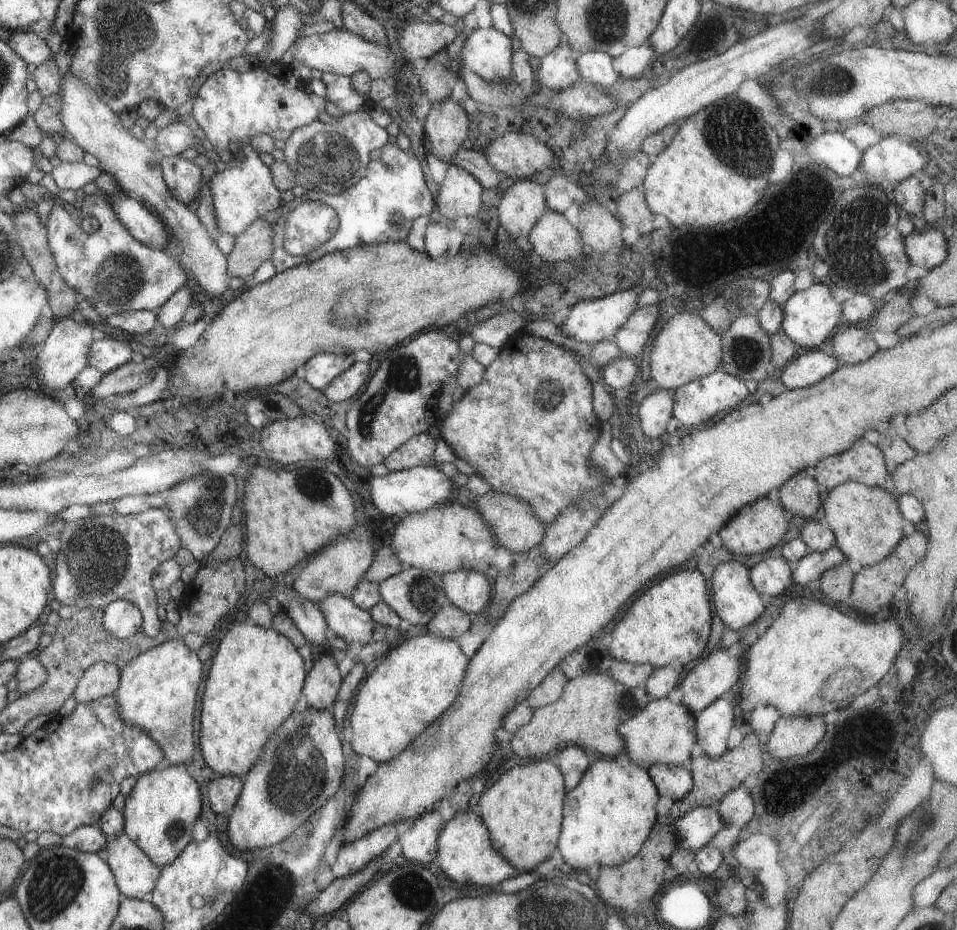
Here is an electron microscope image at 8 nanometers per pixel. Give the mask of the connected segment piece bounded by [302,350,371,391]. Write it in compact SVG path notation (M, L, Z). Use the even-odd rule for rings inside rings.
M365 350L348 353L319 353L302 364L305 382L314 389L322 390L335 377L346 371L354 362L368 363L370 353Z

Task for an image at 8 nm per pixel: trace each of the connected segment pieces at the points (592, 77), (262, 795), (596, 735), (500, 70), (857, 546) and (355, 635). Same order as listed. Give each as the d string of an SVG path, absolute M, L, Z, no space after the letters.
M603 51L580 53L576 58L579 78L593 87L608 89L618 77L618 73L611 67L612 59Z
M307 706L301 712L294 711L277 727L275 732L269 735L265 741L261 754L255 761L255 764L240 778L242 787L238 794L235 804L232 806L231 814L227 819L227 840L237 848L237 850L253 850L254 848L263 848L271 846L286 839L297 827L303 824L316 810L323 807L326 802L338 791L344 775L344 756L341 752L341 735L335 728L335 723L331 714L331 707L323 710Z
M583 673L565 683L557 700L534 709L531 720L513 733L507 746L521 758L545 757L551 748L559 749L559 746L563 748L569 744L593 750L601 757L618 758L622 755L623 746L618 726L651 700L642 685L626 687L608 674Z
M493 27L467 31L460 50L460 65L476 73L481 79L497 83L511 83L509 38Z
M845 481L832 488L820 504L823 522L808 520L798 537L813 552L837 547L854 568L867 567L881 562L894 551L904 538L903 524L896 498L883 487L870 487L855 481Z
M329 593L315 603L324 616L326 626L355 650L371 642L376 623L368 611L356 607L349 597Z

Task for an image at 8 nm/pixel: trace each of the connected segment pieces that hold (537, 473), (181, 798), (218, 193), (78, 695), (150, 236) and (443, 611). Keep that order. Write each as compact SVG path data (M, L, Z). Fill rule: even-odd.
M522 331L509 337L499 347L495 360L492 360L484 368L481 382L470 389L466 389L461 400L452 402L449 414L438 417L437 425L441 426L440 437L451 446L456 458L465 460L465 462L474 466L477 469L475 474L479 475L490 486L491 490L523 499L534 512L533 516L537 517L544 526L547 526L560 515L561 511L564 511L573 501L579 499L581 495L584 495L587 491L601 491L603 486L612 482L600 475L587 462L589 450L591 450L600 431L600 422L591 408L591 382L587 375L583 373L579 359L561 345L555 345L547 339Z
M183 763L160 765L136 777L134 786L124 797L123 812L112 806L107 808L98 820L98 829L105 836L122 832L156 867L163 868L191 841L193 822L201 812L201 792Z
M246 148L239 164L230 163L226 170L215 171L207 180L210 190L214 219L220 234L236 237L255 219L279 206L279 191L270 177L270 168L264 165L258 154Z
M97 661L81 673L72 696L77 703L88 703L99 697L112 695L120 679L120 670L113 664Z
M127 194L115 195L110 205L119 222L135 240L152 249L164 250L169 234L157 215Z
M443 605L425 625L437 637L456 639L469 628L469 616L455 605Z

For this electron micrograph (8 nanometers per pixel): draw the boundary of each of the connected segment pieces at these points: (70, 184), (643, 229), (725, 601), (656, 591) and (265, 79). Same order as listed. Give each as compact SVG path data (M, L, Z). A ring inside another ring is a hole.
M83 161L60 163L52 168L49 176L53 178L59 190L76 190L88 182L94 181L102 170L97 166L88 166Z
M641 187L621 193L614 198L615 209L613 214L620 222L621 227L635 226L641 235L653 230L651 220L654 214L647 208L644 201L644 194Z
M735 561L722 562L715 566L711 576L711 602L721 622L733 630L748 627L764 611L759 593L751 584L748 568Z
M697 568L677 570L661 578L659 583L655 582L653 586L649 586L635 598L623 618L611 630L611 642L607 646L607 652L620 661L638 665L649 663L655 668L669 665L679 672L688 661L704 654L711 628L710 622L711 604L709 604L709 594L703 576Z
M281 62L255 63L245 72L232 70L224 64L200 84L190 114L211 143L212 150L223 152L230 142L244 144L256 134L285 140L293 129L317 119L317 112L325 108L324 99L305 94L304 85Z

